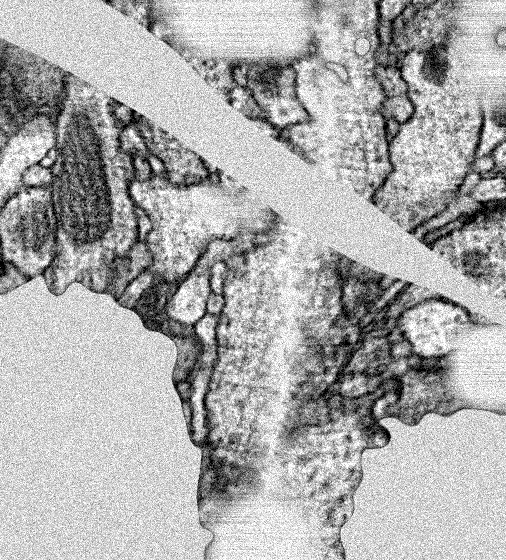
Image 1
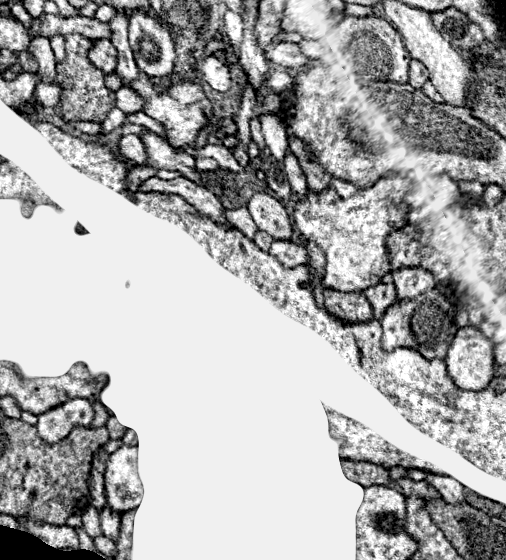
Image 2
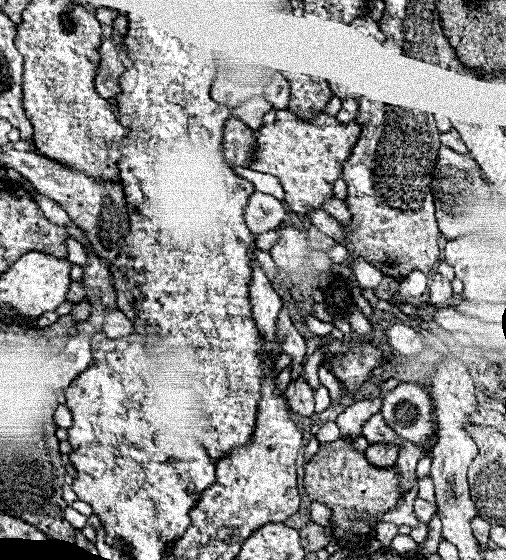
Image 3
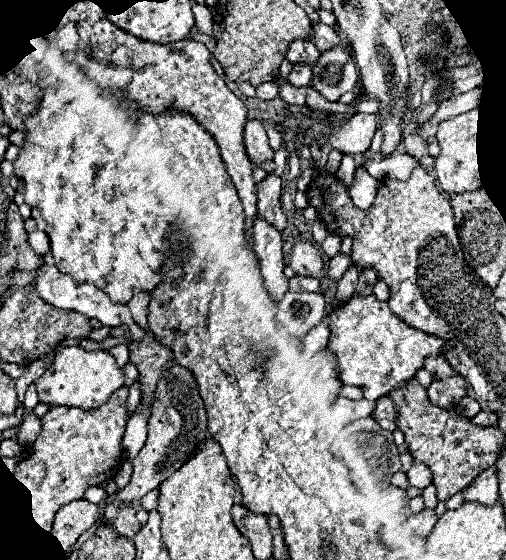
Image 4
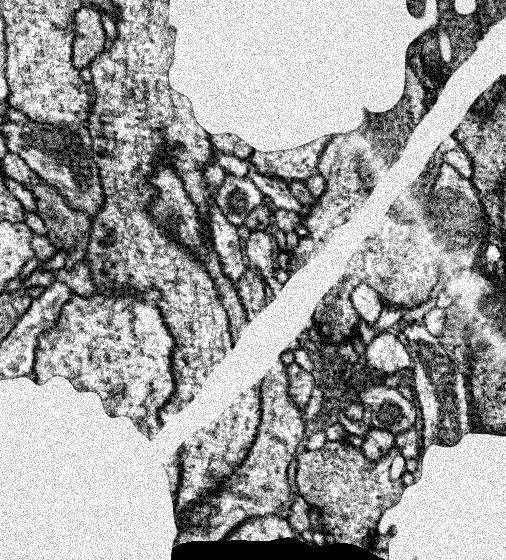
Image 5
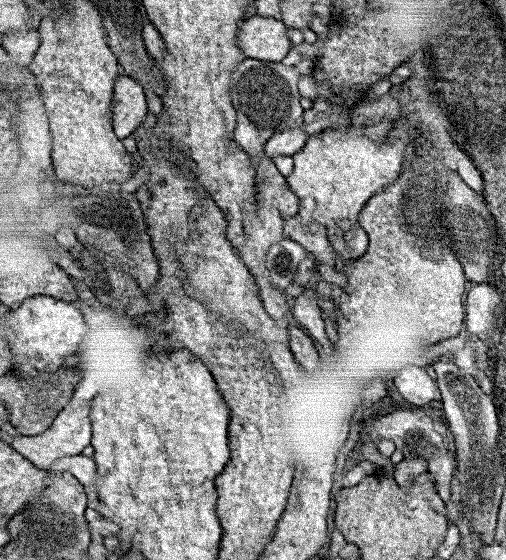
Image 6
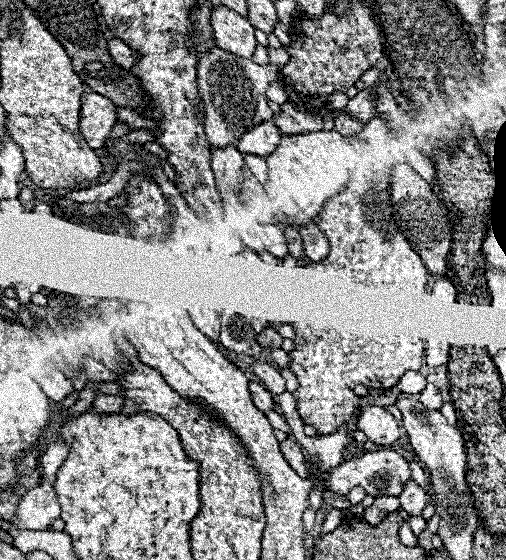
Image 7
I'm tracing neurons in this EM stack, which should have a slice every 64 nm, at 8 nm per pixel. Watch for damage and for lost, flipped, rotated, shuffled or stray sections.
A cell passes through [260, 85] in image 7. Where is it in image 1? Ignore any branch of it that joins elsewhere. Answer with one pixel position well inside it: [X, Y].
[272, 86]

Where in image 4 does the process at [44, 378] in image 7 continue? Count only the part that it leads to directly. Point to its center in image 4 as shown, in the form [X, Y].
[120, 352]

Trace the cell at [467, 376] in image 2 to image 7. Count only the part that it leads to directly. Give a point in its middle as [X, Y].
[231, 32]

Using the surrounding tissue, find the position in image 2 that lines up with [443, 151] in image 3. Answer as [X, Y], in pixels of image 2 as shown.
[405, 82]

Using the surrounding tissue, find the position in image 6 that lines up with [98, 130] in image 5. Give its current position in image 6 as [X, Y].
[147, 201]

